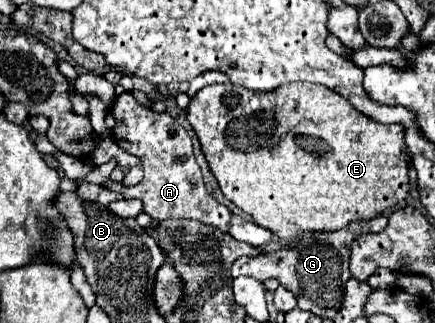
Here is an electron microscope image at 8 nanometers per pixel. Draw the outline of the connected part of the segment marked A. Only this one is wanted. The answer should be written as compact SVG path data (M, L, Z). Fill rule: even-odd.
M124 92L118 96L110 112L116 118L114 126L114 140L120 148L126 152L138 156L142 160L142 170L144 170L144 180L138 186L120 186L118 182L108 182L108 190L122 192L126 198L138 198L144 202L144 212L152 216L154 220L200 220L210 226L220 228L222 232L228 232L228 222L230 222L230 210L216 202L208 192L202 182L200 166L196 164L194 152L192 152L192 140L186 134L186 130L166 112L158 114L152 108L140 106L130 92Z

